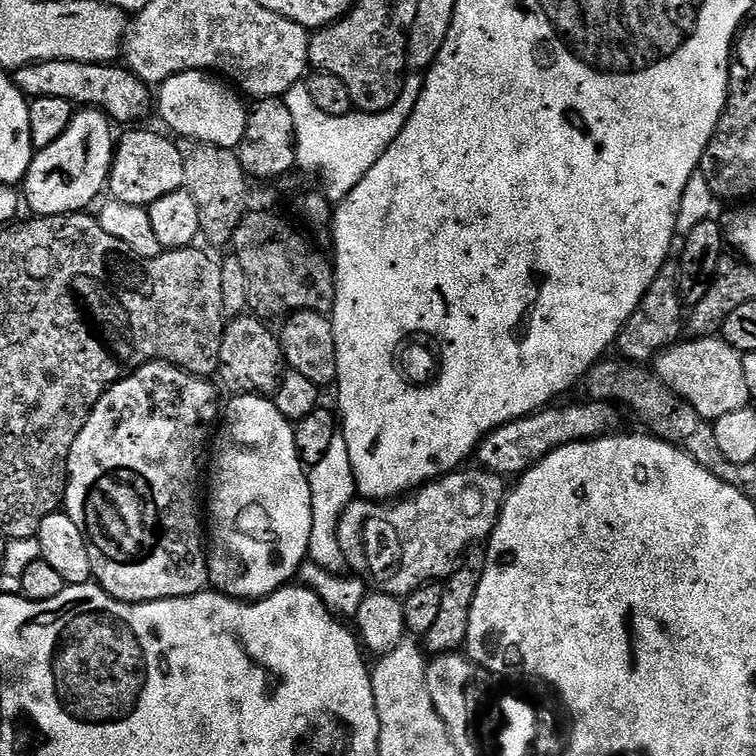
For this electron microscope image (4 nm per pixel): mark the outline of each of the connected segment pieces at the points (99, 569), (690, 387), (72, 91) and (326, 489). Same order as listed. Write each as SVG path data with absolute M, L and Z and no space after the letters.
M153 362L144 364L135 372L119 380L107 388L102 398L92 408L91 414L86 418L74 446L70 450L68 459L68 474L64 485L63 511L68 513L74 522L83 530L84 537L88 539L90 550L90 566L92 575L105 592L109 592L115 600L127 604L145 604L155 600L177 600L183 596L196 596L209 587L208 557L206 555L206 528L202 523L202 484L200 480L200 451L208 440L208 431L212 423L217 423L218 408L216 412L216 388L211 379L195 376L183 372L175 364Z
M704 334L699 338L688 338L665 348L654 361L654 371L674 394L678 394L702 418L715 422L734 410L749 407L753 399L746 382L744 356L734 351L728 343L716 334Z
M39 60L36 64L26 64L22 66L21 68L15 69L14 72L14 79L16 81L16 85L20 88L20 91L24 93L25 96L29 98L35 98L38 96L41 96L42 98L66 98L69 100L73 106L80 106L80 104L86 104L88 107L87 109L90 110L99 110L103 115L107 116L109 121L115 122L117 125L120 124L128 124L124 126L132 126L135 124L132 124L135 122L135 120L140 120L143 118L144 115L147 114L148 111L153 111L154 108L154 92L149 85L145 84L143 81L139 79L129 69L127 66L121 66L119 63L116 62L109 62L106 64L91 64L90 62L74 62L73 60Z
M337 434L334 442L330 442L330 450L326 450L322 462L311 465L307 469L307 473L310 482L310 498L312 499L308 559L313 560L327 571L343 573L346 565L342 546L338 542L338 526L346 506L350 506L350 502L357 499L358 496L354 470L350 466L350 450L346 450L346 438L343 434Z

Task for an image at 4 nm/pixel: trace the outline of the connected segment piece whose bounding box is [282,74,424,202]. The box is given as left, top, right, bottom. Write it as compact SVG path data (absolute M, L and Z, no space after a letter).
M409 75L400 90L399 98L394 101L391 108L384 112L353 110L345 116L322 114L322 110L314 106L314 98L310 98L307 83L294 85L290 91L284 93L282 99L290 110L290 118L294 118L296 162L299 171L313 172L314 175L320 176L321 182L324 183L323 191L329 201L345 200L354 190L354 186L358 186L358 182L366 178L374 162L378 162L378 158L386 154L390 142L398 138L402 126L406 126L418 102L423 85L423 75Z

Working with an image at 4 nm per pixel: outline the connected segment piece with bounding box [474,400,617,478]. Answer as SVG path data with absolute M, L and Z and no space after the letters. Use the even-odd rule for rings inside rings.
M588 400L584 404L564 404L561 408L549 406L532 412L517 420L511 420L487 433L480 441L474 456L479 467L497 472L505 478L516 478L534 467L546 454L555 448L573 444L575 440L595 440L605 435L616 420L617 409L602 400ZM512 476L512 477L511 477Z

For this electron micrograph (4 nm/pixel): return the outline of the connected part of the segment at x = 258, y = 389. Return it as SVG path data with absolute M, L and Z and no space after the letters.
M252 314L233 316L225 323L224 337L222 338L222 350L218 350L218 376L221 376L230 387L236 388L240 394L272 394L276 391L280 377L285 371L284 351L280 348L280 342L275 331L267 328L263 319Z

